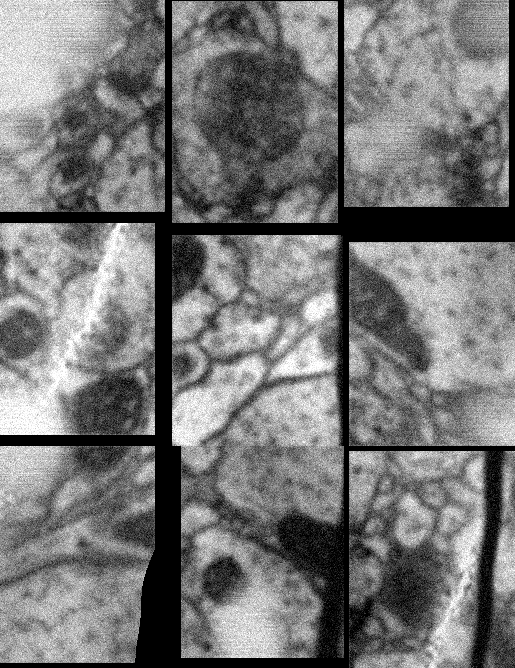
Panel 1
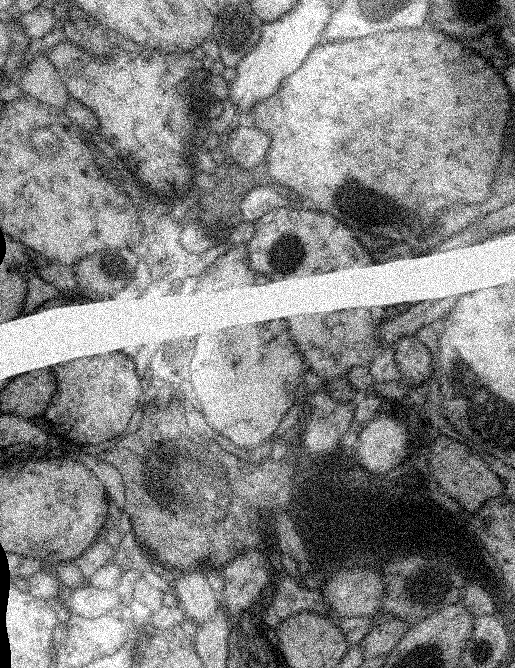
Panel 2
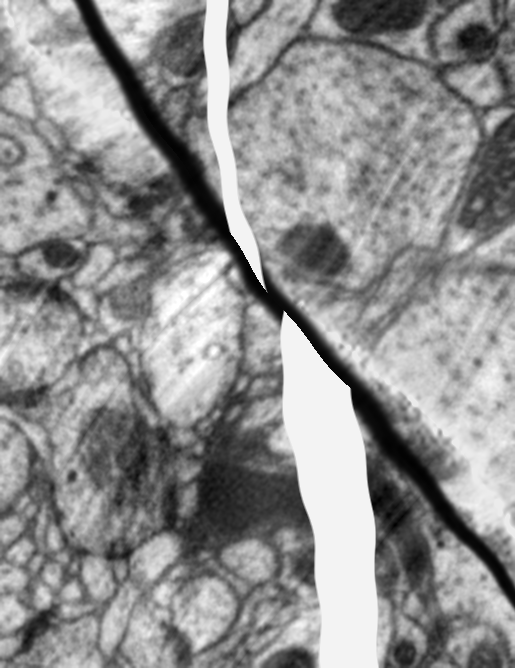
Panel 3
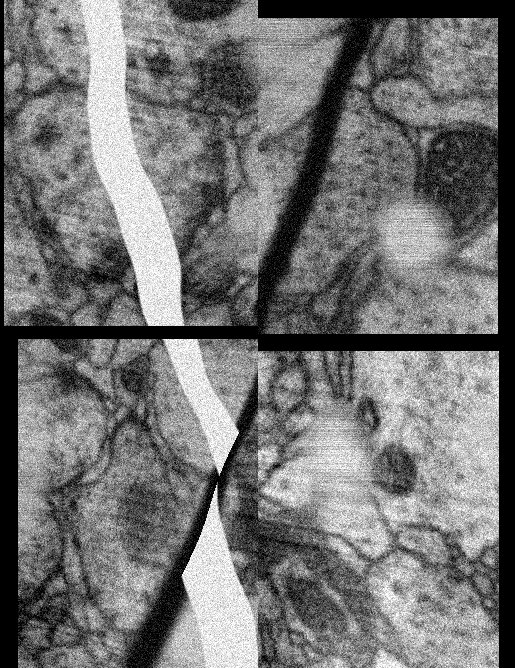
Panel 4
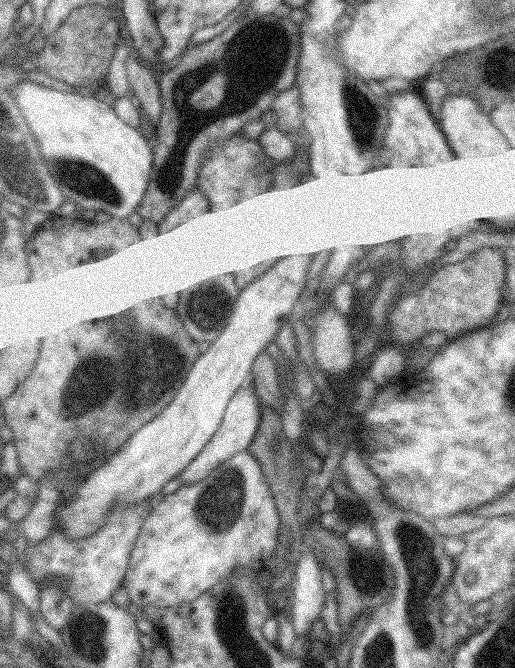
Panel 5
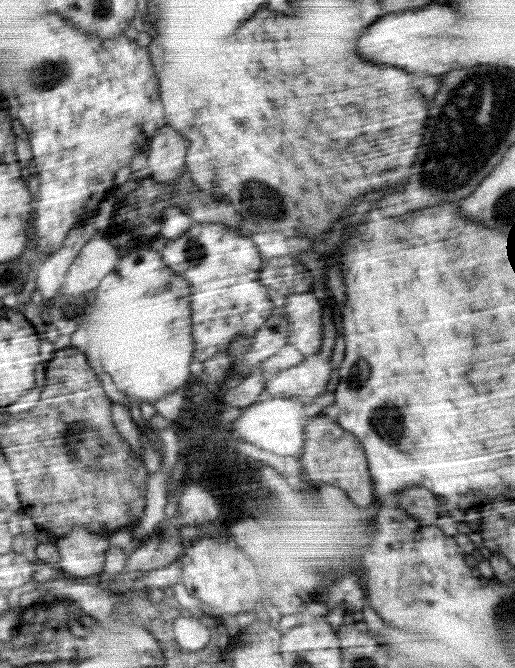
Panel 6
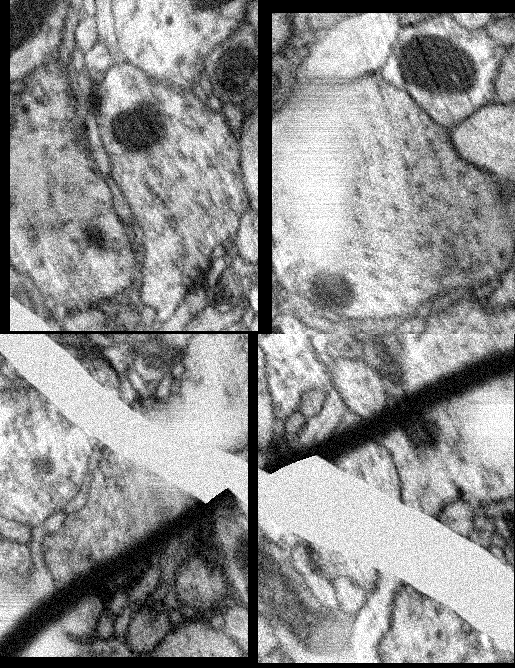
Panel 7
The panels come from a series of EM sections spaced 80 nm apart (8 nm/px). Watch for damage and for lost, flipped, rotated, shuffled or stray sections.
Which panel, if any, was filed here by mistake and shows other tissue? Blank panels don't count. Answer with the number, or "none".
5

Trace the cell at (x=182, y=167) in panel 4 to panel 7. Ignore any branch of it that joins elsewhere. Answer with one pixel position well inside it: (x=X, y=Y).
(x=178, y=165)

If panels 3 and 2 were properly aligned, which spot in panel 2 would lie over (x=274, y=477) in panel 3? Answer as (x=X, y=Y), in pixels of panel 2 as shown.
(x=361, y=493)

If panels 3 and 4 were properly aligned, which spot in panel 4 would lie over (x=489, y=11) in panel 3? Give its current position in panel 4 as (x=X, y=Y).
(x=401, y=33)

